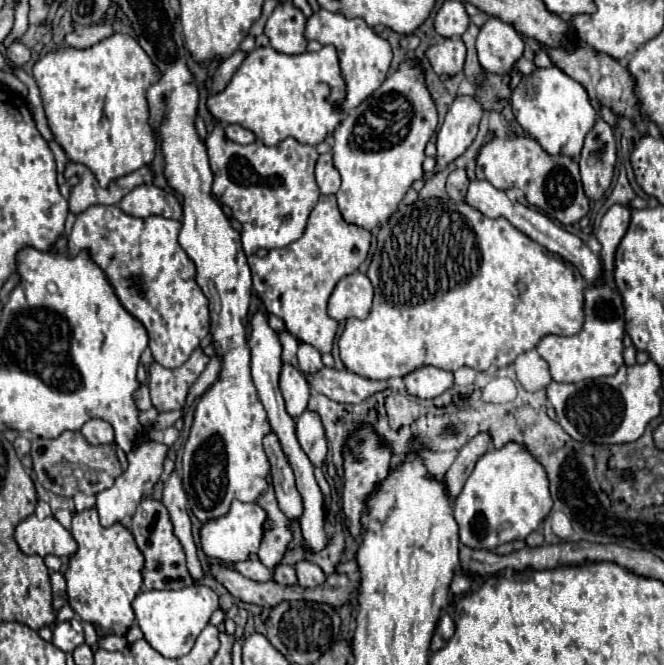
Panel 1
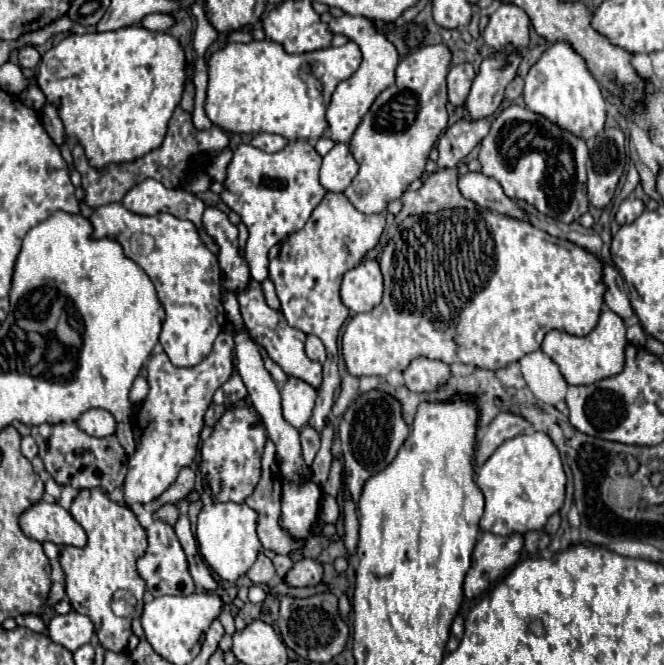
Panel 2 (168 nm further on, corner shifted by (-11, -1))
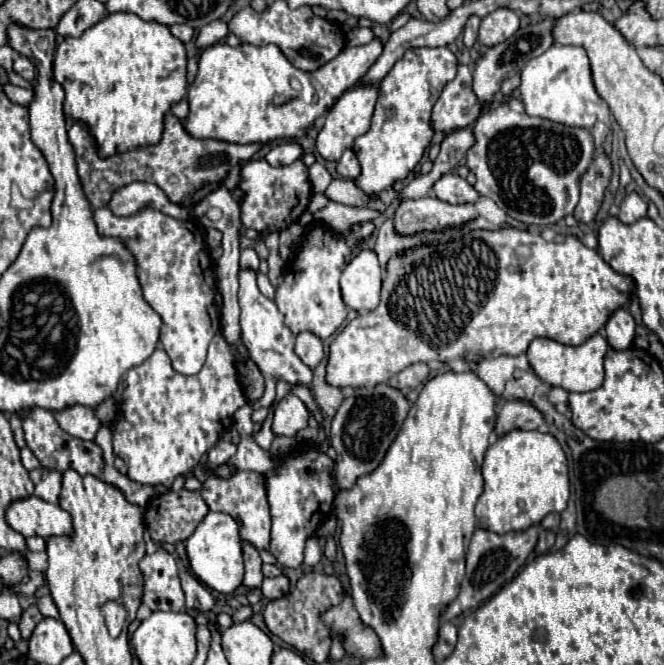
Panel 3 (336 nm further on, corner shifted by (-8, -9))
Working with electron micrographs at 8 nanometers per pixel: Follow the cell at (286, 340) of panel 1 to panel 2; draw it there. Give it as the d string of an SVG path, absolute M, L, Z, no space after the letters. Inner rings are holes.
M250 278L248 286L238 292L238 302L240 302L240 314L244 318L244 324L246 324L248 332L250 332L250 336L266 350L270 360L274 360L286 374L290 374L290 376L294 376L298 380L308 382L312 388L318 388L320 386L320 378L322 378L322 366L318 362L312 362L304 354L306 334L302 330L296 330L296 328L288 326L284 314L280 310L274 310L274 308L270 308L266 304L260 282Z

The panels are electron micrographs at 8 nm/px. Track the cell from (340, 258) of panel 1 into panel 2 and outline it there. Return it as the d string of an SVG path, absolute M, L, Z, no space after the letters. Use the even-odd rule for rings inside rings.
M326 194L322 202L314 208L306 226L282 244L278 258L270 260L270 280L276 286L282 312L292 328L304 334L316 334L328 352L322 364L322 384L318 388L318 398L310 424L322 432L326 416L334 404L334 392L340 386L338 378L338 332L348 318L350 310L340 300L340 282L346 270L356 266L368 250L372 250L384 230L384 214L362 214L358 212L344 194Z

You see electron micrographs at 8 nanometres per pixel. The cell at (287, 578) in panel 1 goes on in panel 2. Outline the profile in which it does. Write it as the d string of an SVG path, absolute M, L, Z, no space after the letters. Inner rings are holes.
M276 554L272 562L274 562L274 568L276 568L276 574L278 574L278 576L284 576L284 574L292 568L292 564L294 564L294 562L290 560L290 556L282 556L282 554Z

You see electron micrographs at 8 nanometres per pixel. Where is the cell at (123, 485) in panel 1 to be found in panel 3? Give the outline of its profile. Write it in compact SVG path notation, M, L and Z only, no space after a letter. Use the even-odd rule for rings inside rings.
M215 334L207 362L195 376L175 372L163 348L127 372L121 414L113 428L113 450L127 462L127 476L133 482L171 486L177 476L189 476L199 466L203 454L219 440L221 420L231 420L233 412L247 404L235 362L235 348Z

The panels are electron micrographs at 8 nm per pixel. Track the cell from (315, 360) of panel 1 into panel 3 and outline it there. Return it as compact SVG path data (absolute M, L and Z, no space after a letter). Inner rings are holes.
M301 332L297 336L297 342L295 342L295 354L313 370L319 366L319 362L325 356L323 342L311 332Z

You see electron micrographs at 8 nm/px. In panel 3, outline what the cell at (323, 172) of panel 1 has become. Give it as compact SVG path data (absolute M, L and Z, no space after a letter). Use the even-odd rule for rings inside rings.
M345 150L343 152L343 156L341 156L341 160L337 162L337 174L339 176L343 176L343 178L349 178L349 180L355 180L357 176L359 176L359 172L361 172L361 168L359 168L359 160L357 160L357 156L353 154L353 150Z

